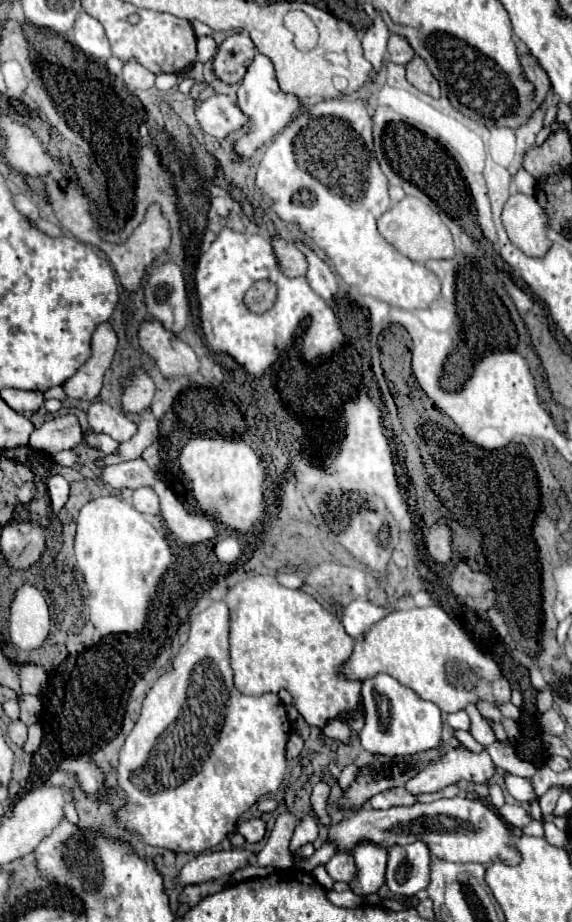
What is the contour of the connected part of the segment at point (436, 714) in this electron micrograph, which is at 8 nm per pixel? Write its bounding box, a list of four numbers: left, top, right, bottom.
[358,675,442,757]

